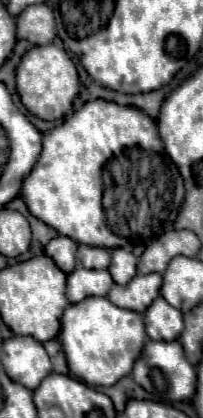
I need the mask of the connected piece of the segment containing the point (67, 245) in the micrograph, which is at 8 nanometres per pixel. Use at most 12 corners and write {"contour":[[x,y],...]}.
{"contour":[[54,237],[46,255],[64,273],[76,267],[78,243],[70,237]]}

